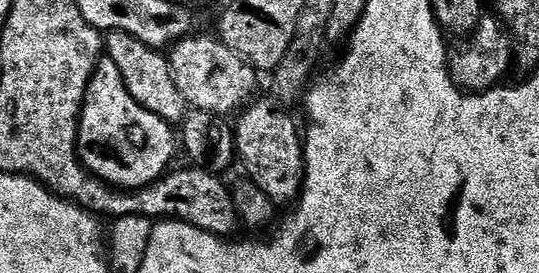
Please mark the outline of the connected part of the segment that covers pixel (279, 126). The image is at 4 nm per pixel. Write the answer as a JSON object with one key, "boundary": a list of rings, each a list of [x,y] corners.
{"boundary":[[[257,99],[240,110],[237,126],[231,129],[233,147],[236,160],[245,168],[244,176],[260,187],[274,206],[288,206],[300,198],[301,182],[305,180],[303,137],[299,125],[297,129],[296,123],[283,110],[276,109],[281,107],[269,101]]]}

